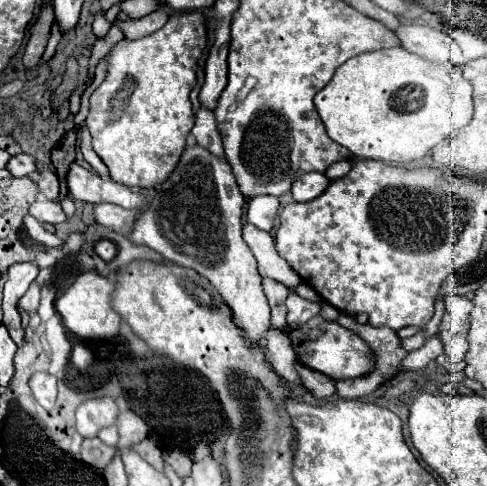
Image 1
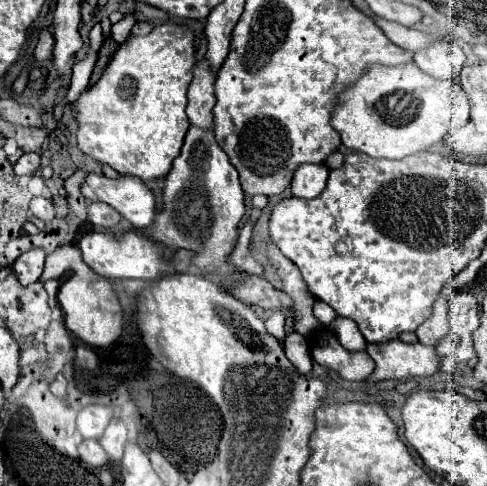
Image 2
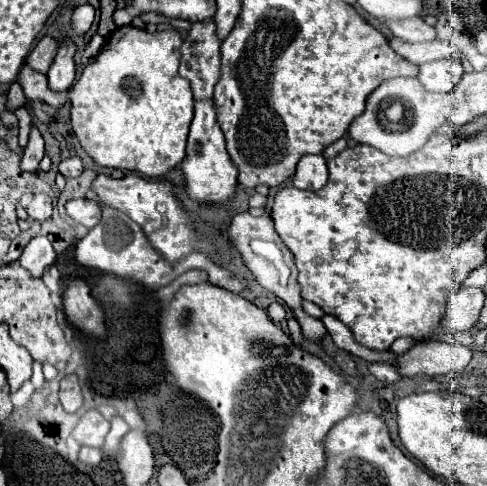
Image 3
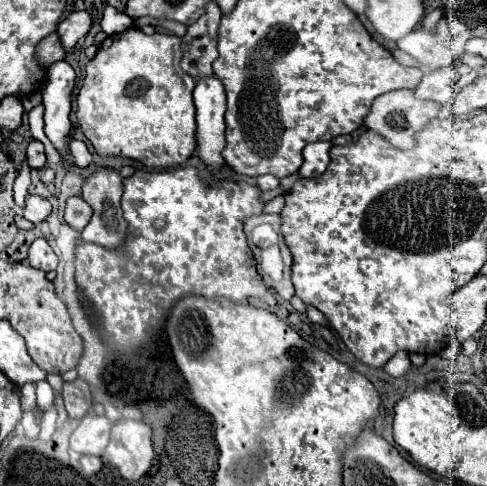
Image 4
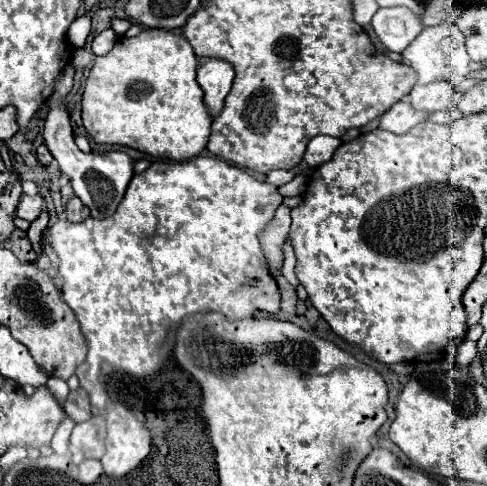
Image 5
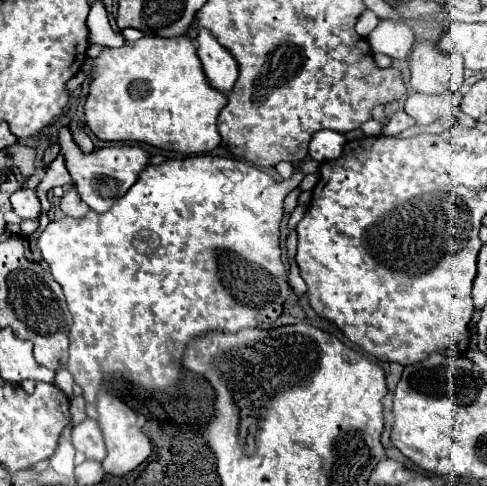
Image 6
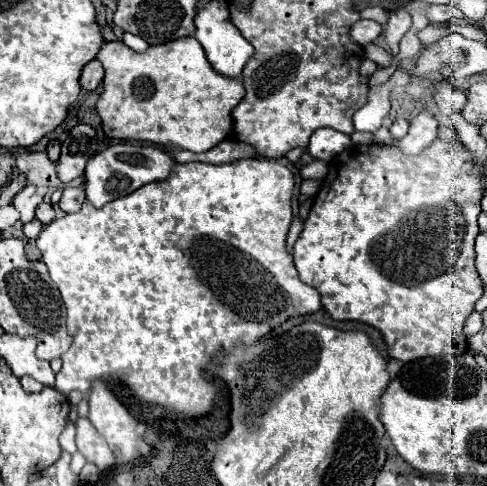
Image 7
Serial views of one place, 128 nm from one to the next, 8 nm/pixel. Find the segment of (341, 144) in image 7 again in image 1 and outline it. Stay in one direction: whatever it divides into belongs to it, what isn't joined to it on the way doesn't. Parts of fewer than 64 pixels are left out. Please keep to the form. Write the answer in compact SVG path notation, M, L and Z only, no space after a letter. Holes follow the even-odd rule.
M308 172L304 176L300 176L294 186L292 186L292 196L296 202L310 202L314 198L318 198L326 188L328 188L330 180L320 174L320 172Z

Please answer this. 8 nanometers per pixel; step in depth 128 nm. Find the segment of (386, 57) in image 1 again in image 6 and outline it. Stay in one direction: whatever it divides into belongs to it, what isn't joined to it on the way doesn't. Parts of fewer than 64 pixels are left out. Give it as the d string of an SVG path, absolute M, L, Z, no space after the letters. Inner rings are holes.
M398 110L398 112L394 112L394 114L390 116L390 120L388 120L388 124L382 128L382 132L384 132L386 136L390 136L390 134L398 136L400 132L404 132L406 128L410 128L410 126L414 126L414 124L416 124L416 120L412 120L412 116L408 116L406 112Z

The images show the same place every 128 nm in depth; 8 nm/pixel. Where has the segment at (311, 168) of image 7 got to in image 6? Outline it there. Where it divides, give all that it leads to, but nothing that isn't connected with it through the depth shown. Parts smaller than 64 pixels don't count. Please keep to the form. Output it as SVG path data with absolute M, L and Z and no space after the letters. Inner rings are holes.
M200 154L200 156L188 156L188 158L170 158L164 160L158 166L148 166L140 172L136 184L124 194L108 212L96 214L88 212L84 218L60 218L48 224L48 228L40 234L38 248L42 252L42 258L50 264L50 272L56 278L56 282L62 286L68 308L74 316L74 324L70 328L70 360L68 360L68 372L74 376L74 382L84 390L86 402L94 404L96 396L100 392L100 384L104 374L108 372L122 372L122 376L146 390L158 390L166 392L168 388L174 388L178 380L182 378L182 352L184 346L208 330L228 330L238 332L242 328L258 328L258 326L270 326L282 312L282 306L286 298L290 296L290 286L286 280L286 266L280 258L280 222L284 218L282 202L286 194L298 187L304 174L295 173L290 179L274 180L270 174L262 172L260 168L230 156L218 156L218 154Z

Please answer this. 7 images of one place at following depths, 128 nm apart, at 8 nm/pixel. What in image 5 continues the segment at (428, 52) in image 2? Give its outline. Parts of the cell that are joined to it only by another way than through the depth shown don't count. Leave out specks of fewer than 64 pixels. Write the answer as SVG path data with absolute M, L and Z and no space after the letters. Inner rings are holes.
M436 80L430 84L420 84L420 86L412 88L410 102L416 110L426 110L426 112L444 110L450 104L452 90L454 90L454 86L448 80Z

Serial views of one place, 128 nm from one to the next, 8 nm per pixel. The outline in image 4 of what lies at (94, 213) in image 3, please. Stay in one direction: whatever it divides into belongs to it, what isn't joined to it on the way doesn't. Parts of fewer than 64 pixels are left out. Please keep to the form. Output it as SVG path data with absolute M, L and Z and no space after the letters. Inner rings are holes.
M80 196L68 198L64 208L64 218L66 218L66 224L70 224L72 228L82 230L92 218L92 208Z

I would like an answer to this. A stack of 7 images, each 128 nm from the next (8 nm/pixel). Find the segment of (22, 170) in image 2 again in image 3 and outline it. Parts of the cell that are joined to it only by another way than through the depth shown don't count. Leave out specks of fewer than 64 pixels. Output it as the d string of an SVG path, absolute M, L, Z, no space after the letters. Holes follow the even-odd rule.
M32 126L32 132L30 132L30 142L22 154L22 162L20 162L20 168L24 172L36 172L38 170L38 164L44 156L44 140L38 132L36 126Z

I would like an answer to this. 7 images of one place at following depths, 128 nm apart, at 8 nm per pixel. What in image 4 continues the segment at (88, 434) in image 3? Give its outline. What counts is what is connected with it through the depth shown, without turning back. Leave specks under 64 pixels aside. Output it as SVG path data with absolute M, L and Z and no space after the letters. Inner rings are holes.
M88 412L78 428L70 436L70 448L80 452L80 454L96 454L102 456L104 448L110 438L110 420L106 416L98 416L94 412Z

